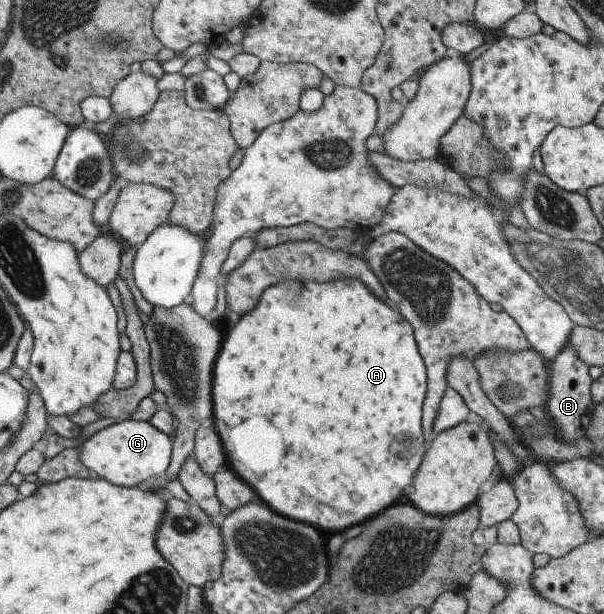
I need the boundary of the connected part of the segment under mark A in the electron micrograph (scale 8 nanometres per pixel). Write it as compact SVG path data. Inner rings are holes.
M344 278L337 279L331 282L303 282L302 280L290 280L277 283L262 294L261 301L258 302L258 307L250 313L245 313L242 319L238 320L238 323L229 329L226 336L226 347L222 347L222 355L217 359L217 365L214 368L214 381L213 381L213 400L214 400L214 413L212 419L215 422L215 426L218 427L218 433L221 436L221 440L226 446L226 453L228 459L228 466L242 477L246 479L258 493L262 499L266 499L266 503L270 503L270 507L274 507L274 511L282 511L282 515L290 515L290 519L298 519L298 521L304 521L304 523L314 523L316 527L322 527L326 531L344 531L348 527L354 527L358 523L364 523L366 519L372 519L376 515L380 515L382 511L386 511L388 507L392 507L396 504L396 501L400 500L402 491L413 485L414 478L416 477L422 465L422 459L427 454L428 441L424 441L425 427L422 427L422 405L425 405L425 399L427 396L427 390L429 389L429 375L426 367L425 359L422 357L421 349L417 342L416 332L414 331L413 323L410 323L409 319L396 311L396 306L392 303L388 303L380 296L376 295L374 291L370 289L361 279L356 278Z

